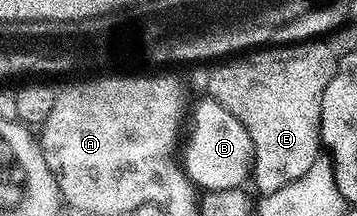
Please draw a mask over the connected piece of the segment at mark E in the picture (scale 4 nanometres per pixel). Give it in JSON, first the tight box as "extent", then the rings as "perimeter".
{"extent":[206,40,337,196],"perimeter":[[[323,40],[296,42],[293,46],[269,46],[260,48],[242,56],[232,57],[222,64],[207,78],[206,93],[214,98],[225,112],[229,112],[249,132],[249,140],[255,146],[253,163],[253,183],[266,196],[285,188],[295,182],[321,156],[319,129],[321,128],[321,100],[325,96],[325,88],[329,80],[333,80],[337,61],[325,49]]]}

